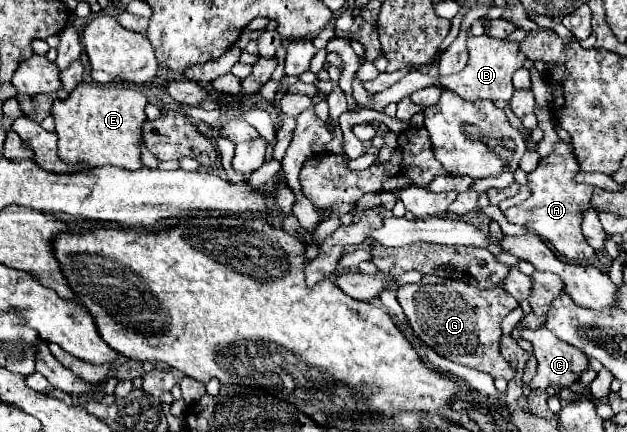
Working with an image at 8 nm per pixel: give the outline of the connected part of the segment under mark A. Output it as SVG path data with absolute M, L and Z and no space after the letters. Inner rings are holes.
M556 153L546 155L544 159L540 159L538 167L528 175L532 197L528 197L524 203L516 207L510 207L504 213L504 217L510 223L528 227L546 243L550 243L568 261L584 261L594 255L594 249L588 245L580 229L582 211L590 205L590 197L594 189L586 183L574 181L576 171L580 171L580 167L574 155L556 155Z

